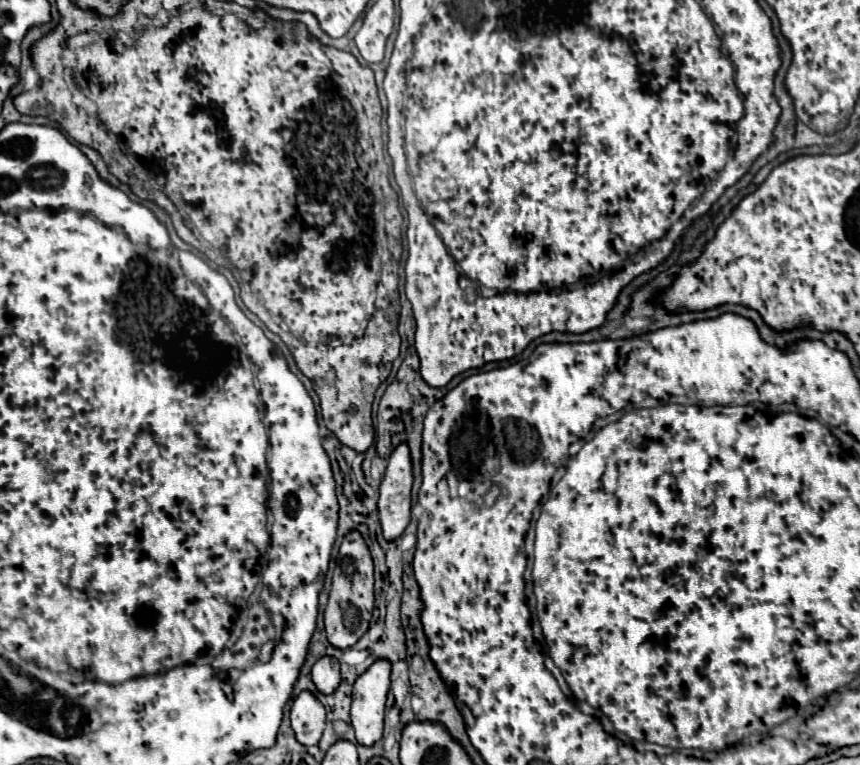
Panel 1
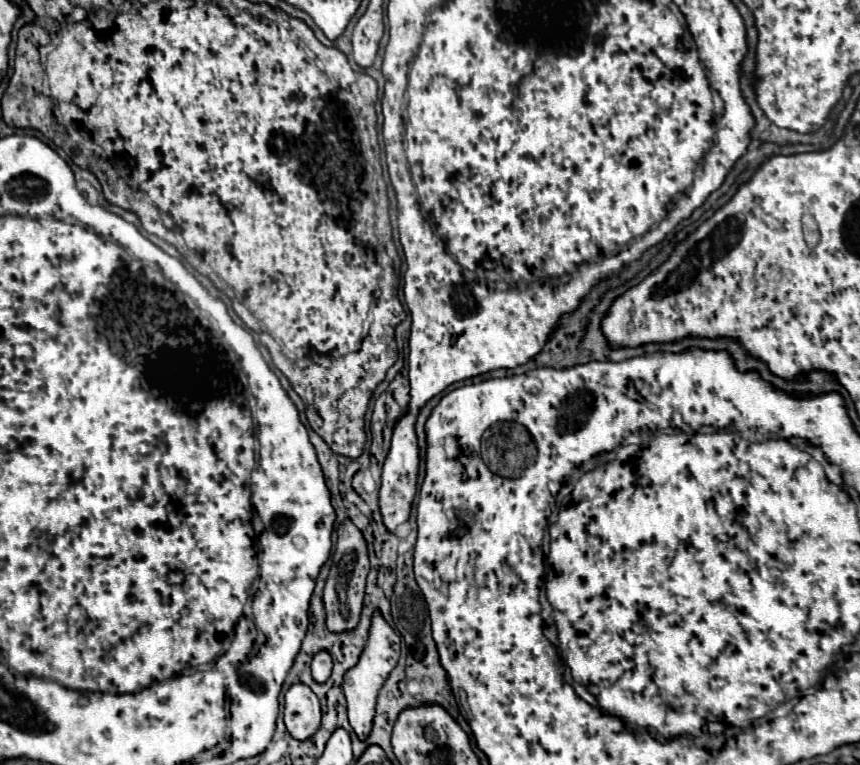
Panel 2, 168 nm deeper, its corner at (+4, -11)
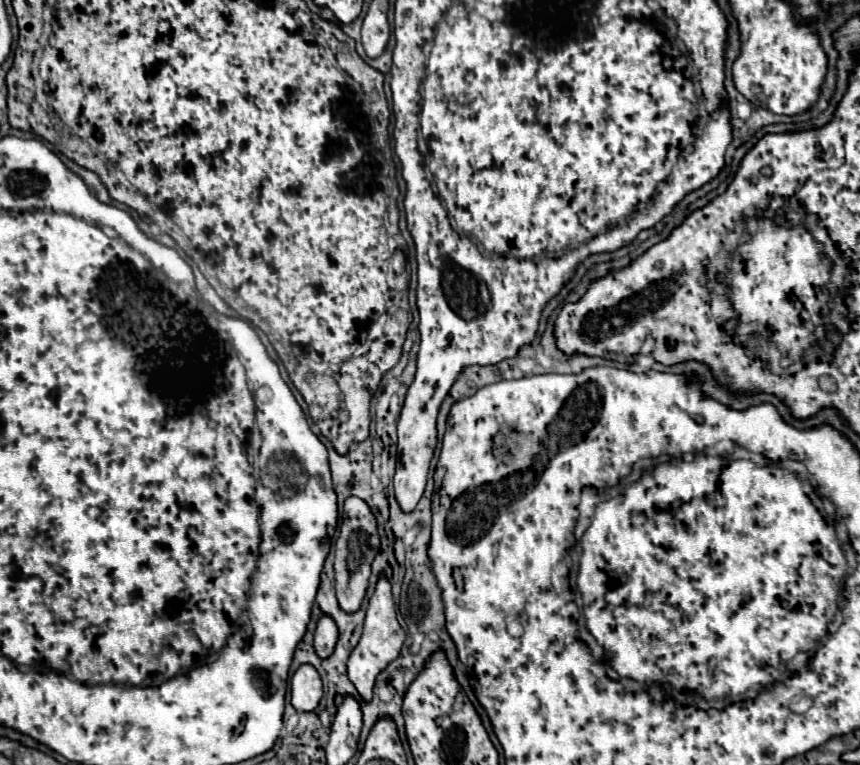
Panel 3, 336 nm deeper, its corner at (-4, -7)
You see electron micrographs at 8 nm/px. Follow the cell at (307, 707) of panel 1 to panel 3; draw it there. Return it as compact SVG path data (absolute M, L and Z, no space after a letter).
M301 666L291 678L291 704L297 712L315 712L323 698L323 686L317 670Z

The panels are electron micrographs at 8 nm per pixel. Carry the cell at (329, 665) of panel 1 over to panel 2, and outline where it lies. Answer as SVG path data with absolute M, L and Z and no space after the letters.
M319 650L319 652L313 656L313 662L311 662L313 678L315 678L317 682L325 682L325 680L331 676L331 668L333 668L333 662L331 662L329 652Z

